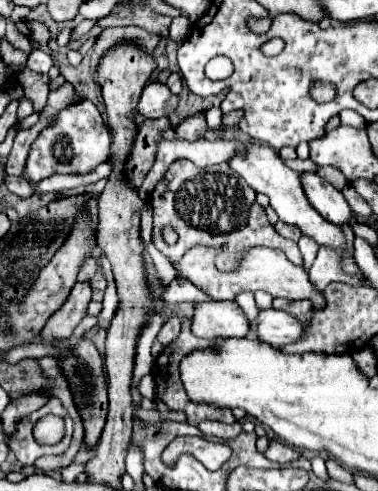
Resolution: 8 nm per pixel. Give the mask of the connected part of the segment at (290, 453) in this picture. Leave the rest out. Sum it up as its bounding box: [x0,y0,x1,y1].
[263,441,299,465]

